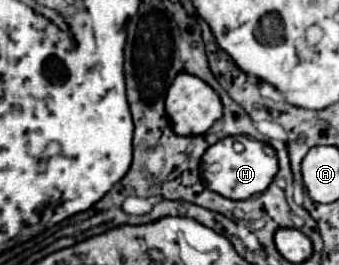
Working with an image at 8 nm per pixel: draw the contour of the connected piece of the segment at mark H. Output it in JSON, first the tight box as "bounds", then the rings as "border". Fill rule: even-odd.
{"bounds":[201,135,277,199],"border":[[[245,135],[241,137],[225,137],[221,141],[217,141],[215,145],[211,145],[205,155],[203,155],[203,165],[201,165],[201,173],[203,173],[203,181],[205,185],[227,197],[227,199],[249,199],[251,195],[257,195],[257,193],[263,193],[275,173],[277,173],[277,155],[275,155],[275,149],[261,143],[261,141],[255,141],[255,139],[249,139]],[[239,141],[245,145],[245,151],[243,153],[235,153],[233,151],[233,143]]]}

